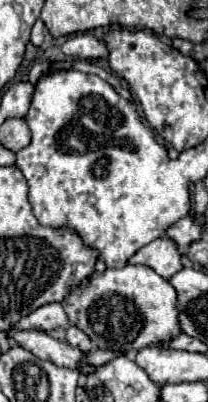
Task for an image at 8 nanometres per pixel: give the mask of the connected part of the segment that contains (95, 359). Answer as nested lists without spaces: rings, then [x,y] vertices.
[[[97,350],[97,352],[91,352],[91,354],[85,354],[87,356],[87,362],[93,364],[93,366],[103,366],[107,364],[109,360],[117,358],[119,352],[109,352],[109,350]]]

